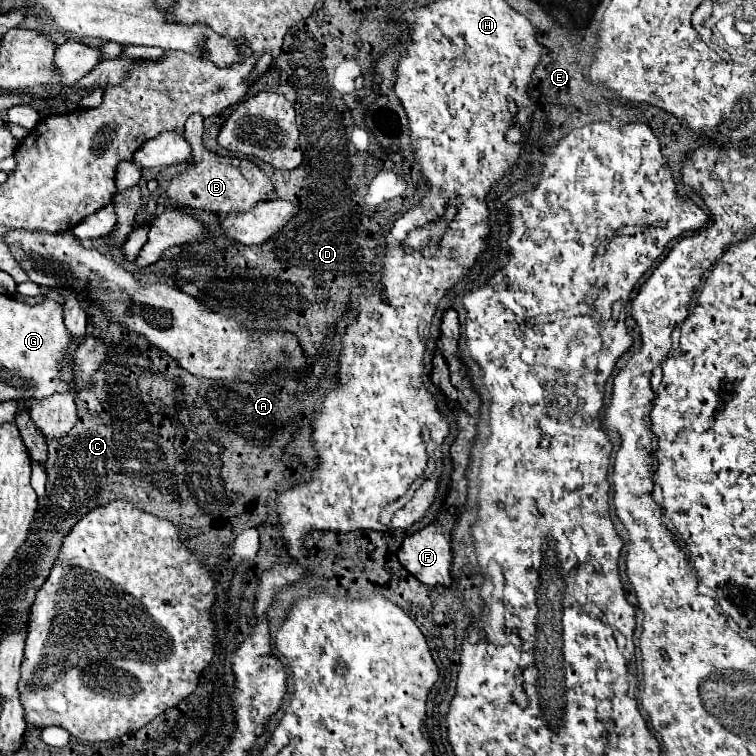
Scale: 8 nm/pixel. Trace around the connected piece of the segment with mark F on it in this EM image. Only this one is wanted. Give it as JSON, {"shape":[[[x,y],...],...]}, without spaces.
{"shape":[[[437,519],[433,523],[429,523],[427,527],[423,527],[421,531],[407,535],[397,551],[397,557],[401,561],[401,565],[413,573],[421,583],[425,585],[449,585],[451,583],[451,575],[449,575],[449,567],[451,567],[451,545],[449,545],[449,537],[451,537],[451,529],[453,523],[437,523]]]}

